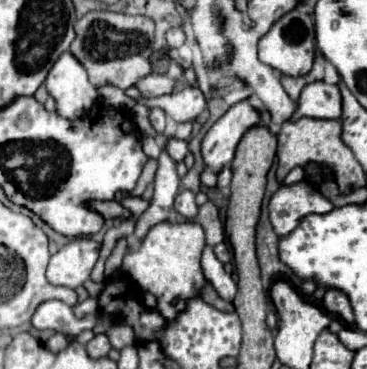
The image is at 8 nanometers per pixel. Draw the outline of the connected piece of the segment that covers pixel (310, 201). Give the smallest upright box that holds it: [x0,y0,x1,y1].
[268,181,334,235]

